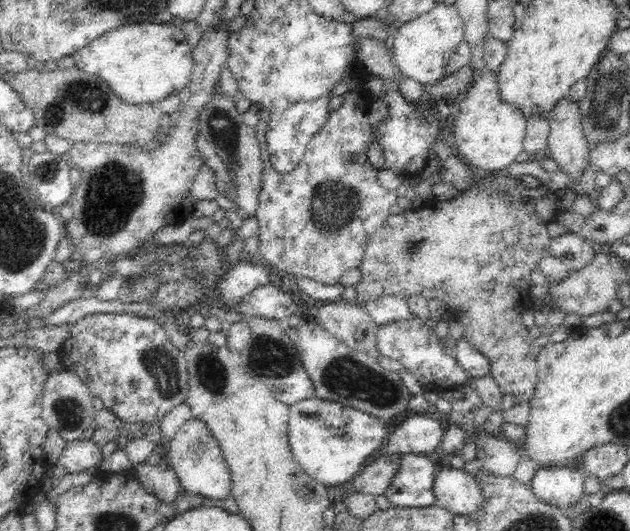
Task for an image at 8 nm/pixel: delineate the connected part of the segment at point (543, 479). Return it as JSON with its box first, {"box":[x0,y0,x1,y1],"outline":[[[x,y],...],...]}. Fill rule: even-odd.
{"box":[530,466,585,509],"outline":[[[580,466],[537,467],[530,487],[539,500],[565,509],[585,496],[585,475]]]}

